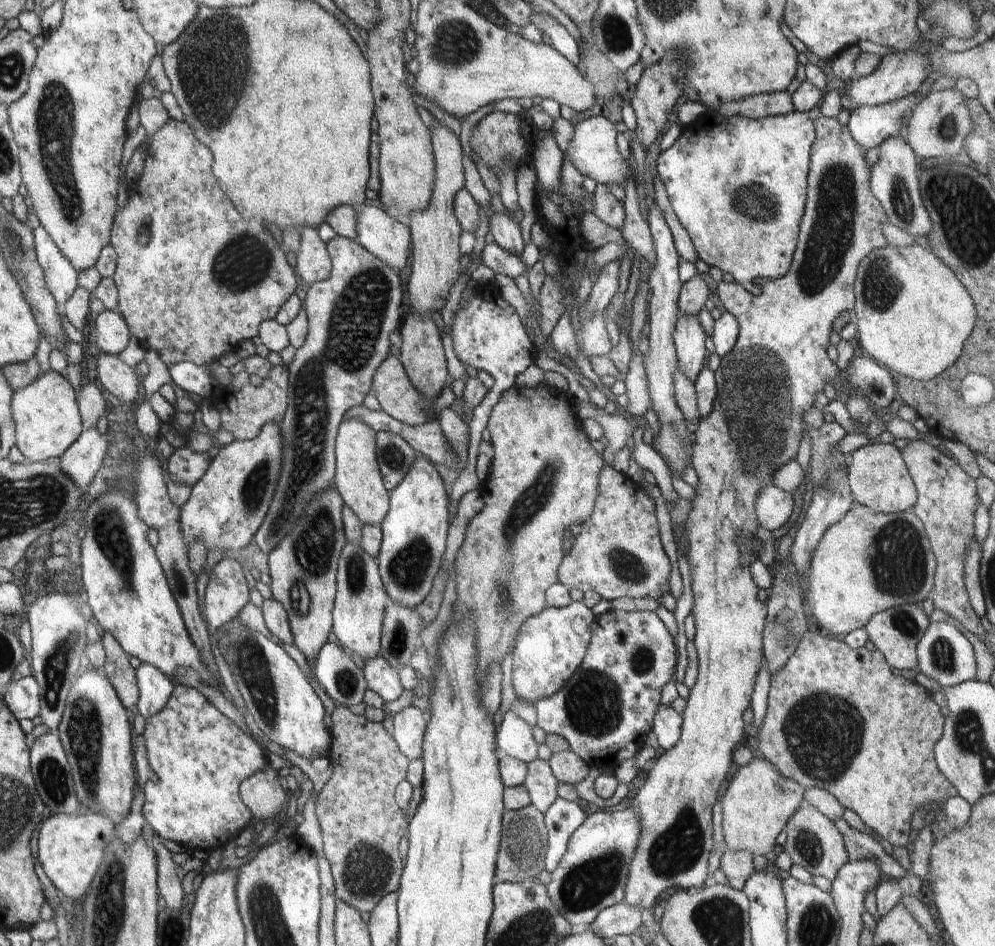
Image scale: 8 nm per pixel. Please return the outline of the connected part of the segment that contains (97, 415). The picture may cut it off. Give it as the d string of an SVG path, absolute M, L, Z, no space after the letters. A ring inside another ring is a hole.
M92 382L82 387L77 396L77 405L84 431L96 429L96 423L109 409L102 391Z

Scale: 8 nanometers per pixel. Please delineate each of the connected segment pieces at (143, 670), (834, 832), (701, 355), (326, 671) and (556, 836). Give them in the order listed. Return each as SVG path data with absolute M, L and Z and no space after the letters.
M140 663L135 668L135 677L139 688L139 699L135 705L139 714L146 718L161 711L175 687L170 678L150 663Z
M804 800L788 819L785 831L787 834L786 842L783 844L785 852L794 863L805 868L811 875L824 876L833 881L838 871L850 861L844 839L837 826Z
M678 317L673 332L677 366L695 382L706 360L705 330L696 317Z
M327 642L316 657L314 674L334 704L360 704L368 688L363 668L342 646Z
M557 797L544 815L548 841L545 870L551 873L556 870L559 860L562 860L570 837L579 826L582 826L588 813L577 803Z

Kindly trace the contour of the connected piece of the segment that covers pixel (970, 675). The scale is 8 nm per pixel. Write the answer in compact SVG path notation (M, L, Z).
M930 622L917 644L917 659L916 671L941 687L956 686L976 678L977 667L972 644L960 630L947 622Z

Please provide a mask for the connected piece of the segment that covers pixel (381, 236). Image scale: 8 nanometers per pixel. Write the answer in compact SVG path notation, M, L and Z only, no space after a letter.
M362 205L355 208L357 214L357 243L381 260L386 266L396 272L402 270L410 263L411 256L411 232L409 227L389 217L386 211L380 208Z

